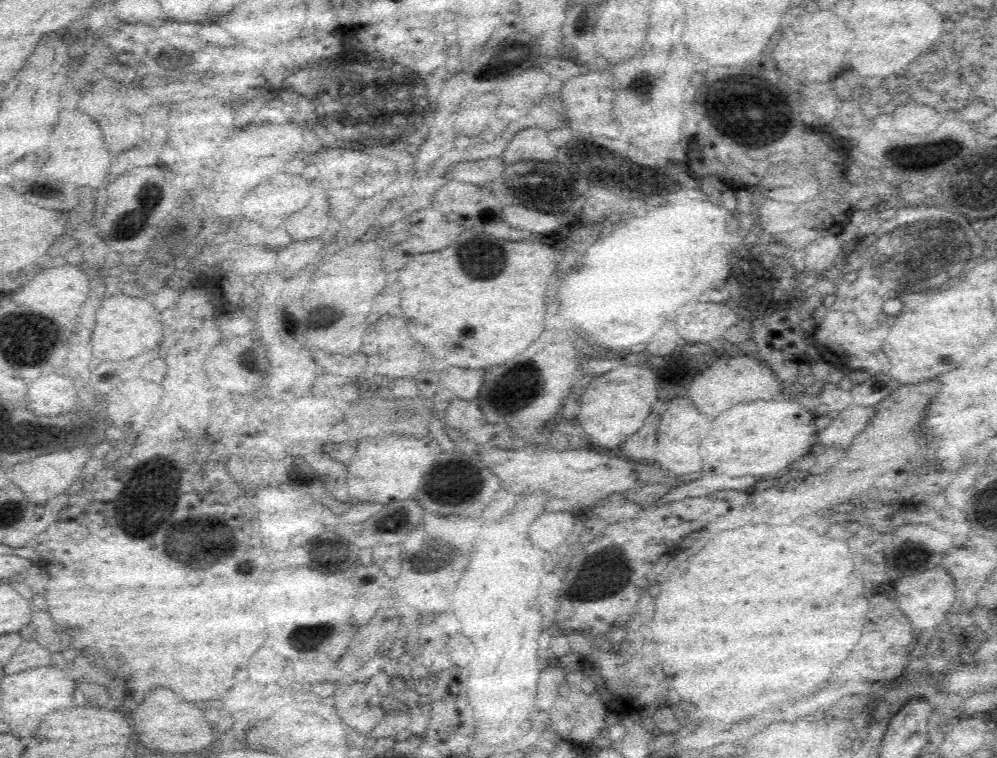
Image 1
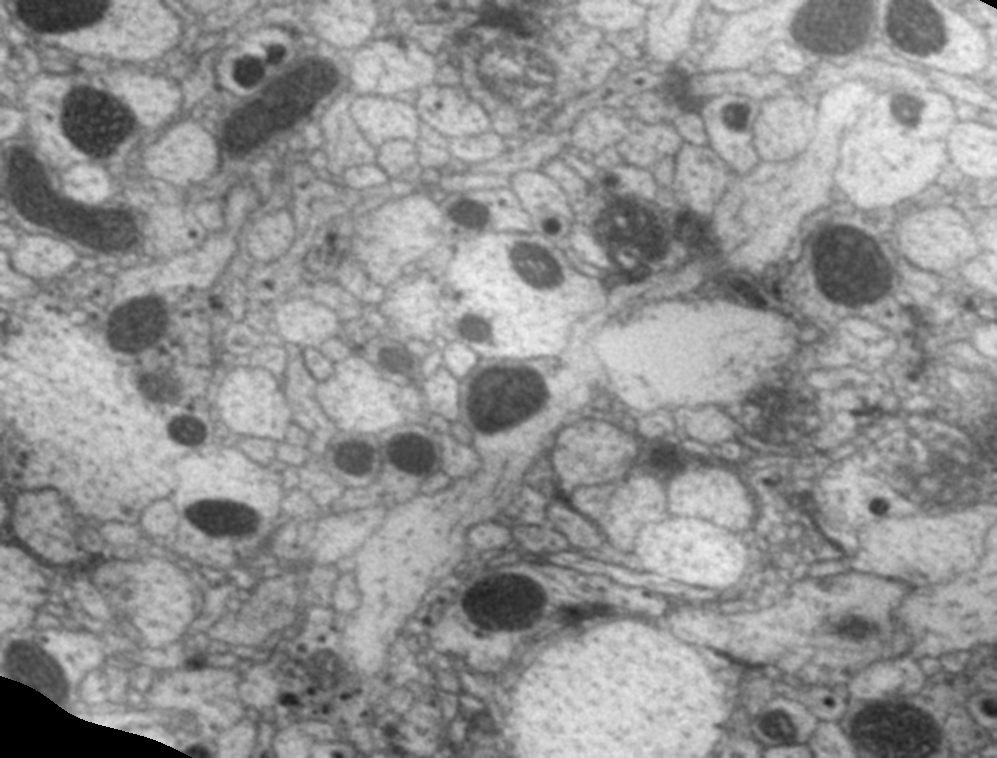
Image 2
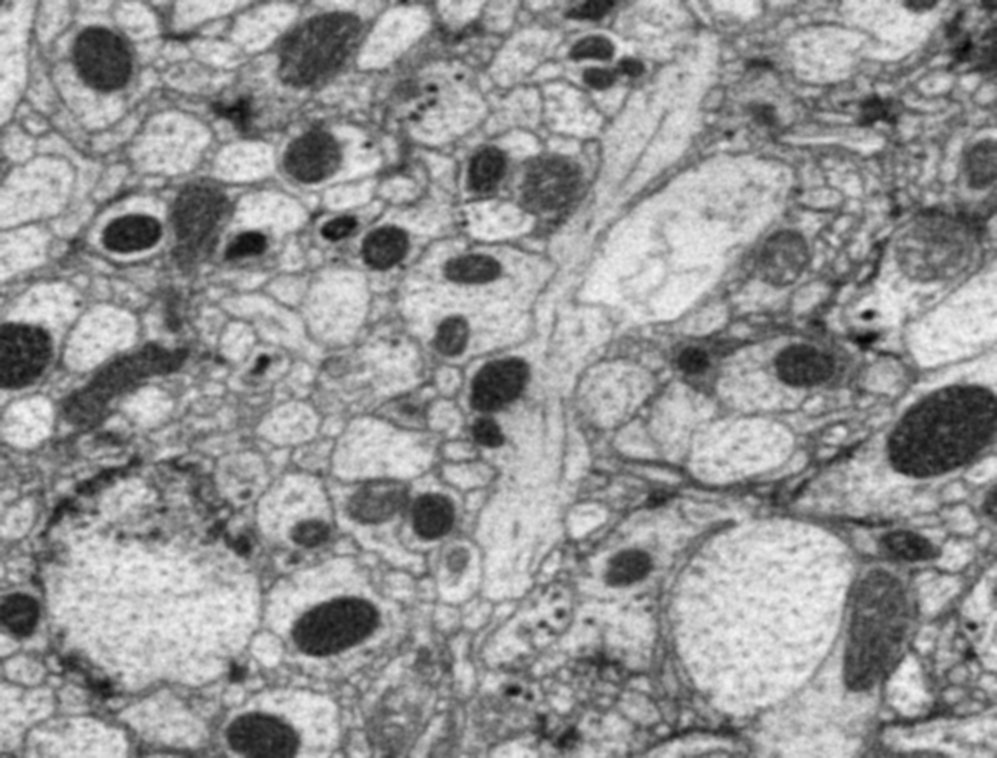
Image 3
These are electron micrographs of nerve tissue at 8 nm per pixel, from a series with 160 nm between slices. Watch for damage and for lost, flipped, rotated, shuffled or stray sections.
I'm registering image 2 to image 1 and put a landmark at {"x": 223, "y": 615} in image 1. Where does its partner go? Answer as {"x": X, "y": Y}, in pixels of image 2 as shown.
{"x": 144, "y": 457}

